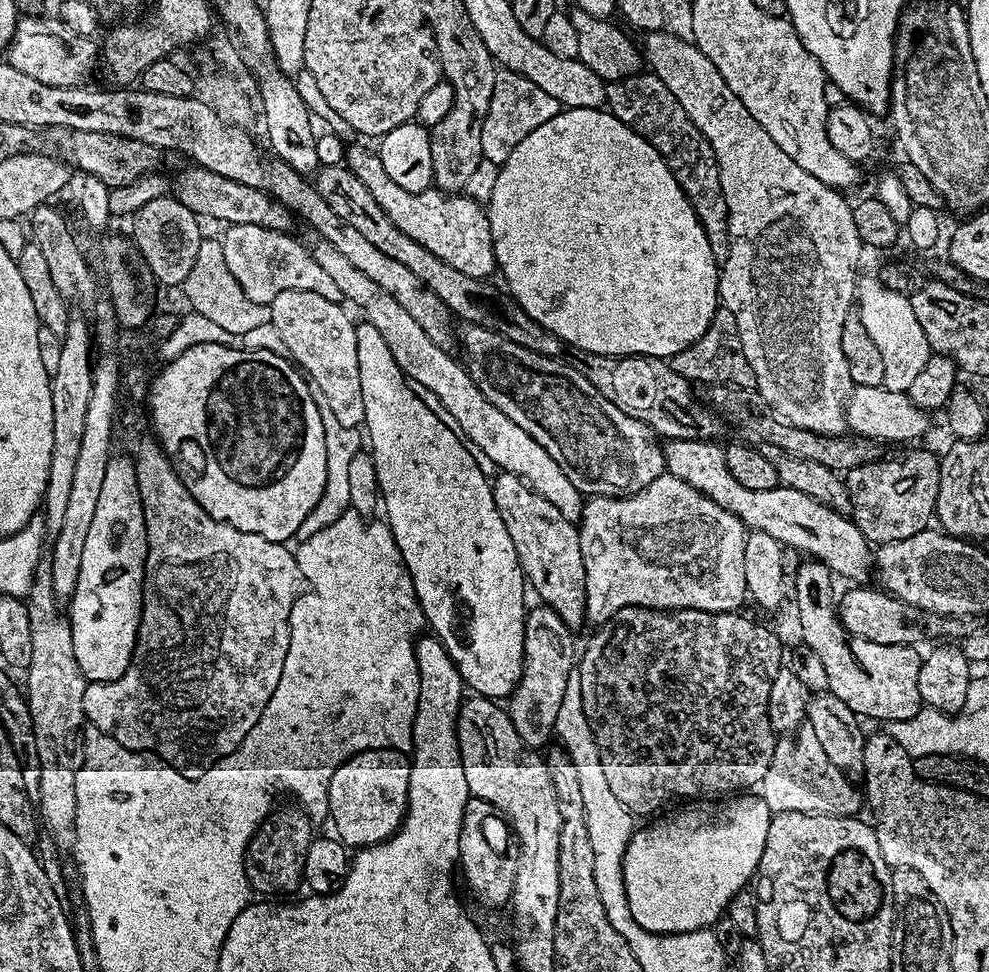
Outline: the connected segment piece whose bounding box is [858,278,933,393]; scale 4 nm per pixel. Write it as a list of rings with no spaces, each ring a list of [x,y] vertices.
[[[878,278],[861,279],[858,284],[858,311],[867,333],[882,352],[883,377],[885,379],[883,387],[891,392],[907,393],[908,388],[914,386],[914,378],[918,378],[918,374],[922,374],[928,357],[933,355],[931,346],[927,344],[926,335],[922,332],[922,327],[914,316],[914,309],[909,297],[890,290]]]

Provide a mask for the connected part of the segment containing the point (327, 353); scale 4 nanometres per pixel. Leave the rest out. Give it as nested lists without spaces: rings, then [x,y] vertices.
[[[282,290],[271,303],[272,323],[286,342],[287,355],[306,373],[315,391],[326,398],[334,418],[347,428],[360,428],[364,422],[362,390],[358,378],[356,350],[357,325],[334,300],[306,290]]]

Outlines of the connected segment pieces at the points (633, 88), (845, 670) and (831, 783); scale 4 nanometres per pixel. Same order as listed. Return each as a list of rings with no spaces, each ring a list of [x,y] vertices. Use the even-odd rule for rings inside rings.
[[[641,71],[639,76],[627,76],[621,80],[611,81],[607,85],[607,111],[616,116],[628,128],[632,128],[670,166],[670,174],[678,178],[678,186],[686,194],[698,222],[702,222],[702,230],[706,230],[706,238],[710,242],[710,250],[714,254],[716,263],[723,266],[730,250],[730,234],[728,233],[728,207],[726,198],[722,194],[722,182],[718,174],[718,162],[710,142],[690,122],[690,114],[682,110],[678,98],[666,90],[666,86],[651,71]]]
[[[814,559],[801,561],[799,570],[794,577],[796,583],[796,612],[800,615],[800,636],[803,647],[814,650],[818,658],[826,665],[828,692],[842,698],[850,710],[854,710],[861,718],[869,716],[872,720],[887,722],[914,718],[922,706],[918,694],[918,670],[922,659],[915,647],[899,644],[898,646],[882,646],[878,642],[866,642],[866,638],[852,636],[844,629],[844,623],[838,615],[838,591],[834,588],[835,579],[832,572],[823,563]]]
[[[801,726],[794,733],[796,745],[788,749],[784,742],[777,743],[776,753],[770,762],[770,770],[766,770],[766,778],[762,785],[764,801],[770,806],[773,814],[777,812],[815,812],[818,816],[856,816],[859,813],[862,796],[857,785],[845,776],[830,758],[826,758],[826,750],[818,743],[818,737],[810,726]]]

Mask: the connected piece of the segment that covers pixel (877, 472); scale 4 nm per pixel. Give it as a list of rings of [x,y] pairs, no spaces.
[[[916,448],[905,460],[879,458],[869,464],[848,470],[846,483],[848,497],[852,500],[850,519],[858,526],[858,530],[862,530],[864,537],[876,546],[898,542],[902,538],[910,538],[925,531],[933,523],[940,485],[940,456],[928,448]]]

